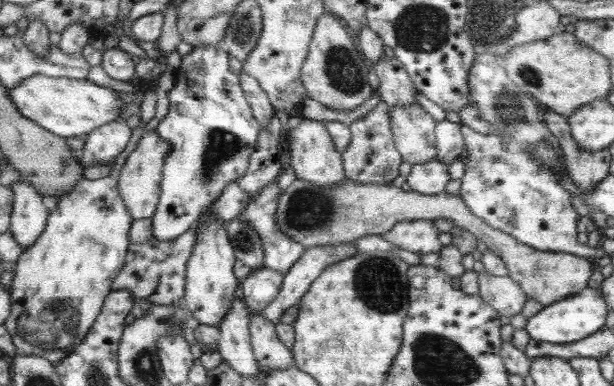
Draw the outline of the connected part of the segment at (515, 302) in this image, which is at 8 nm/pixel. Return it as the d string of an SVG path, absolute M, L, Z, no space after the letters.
M485 271L478 274L477 280L478 296L500 316L513 317L522 312L527 298L509 276L494 276Z

